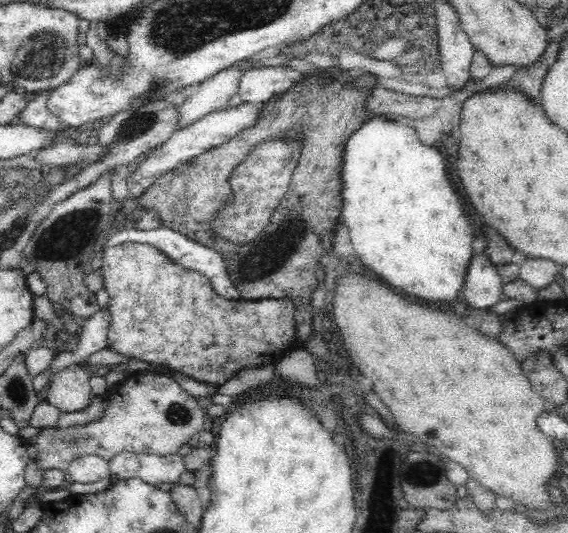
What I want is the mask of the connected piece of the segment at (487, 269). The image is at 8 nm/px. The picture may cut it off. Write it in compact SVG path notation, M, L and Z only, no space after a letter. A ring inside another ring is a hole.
M383 115L373 116L371 120L365 121L363 126L348 138L343 161L343 172L341 172L341 179L343 179L343 202L340 218L345 223L346 228L349 229L350 242L355 252L359 254L358 257L361 259L361 262L373 274L377 274L379 280L383 280L385 284L389 284L393 288L399 288L403 292L419 294L415 298L421 298L425 302L453 302L453 300L458 299L457 292L461 288L463 289L464 300L471 308L489 309L503 299L502 288L504 283L501 280L501 275L499 275L498 266L491 263L484 255L473 254L473 249L471 248L474 240L473 230L471 230L469 220L463 211L463 207L461 207L459 196L455 194L455 190L449 184L449 178L447 178L445 173L444 161L437 147L425 146L425 144L419 142L417 131L413 127L406 127L403 123L386 119Z

